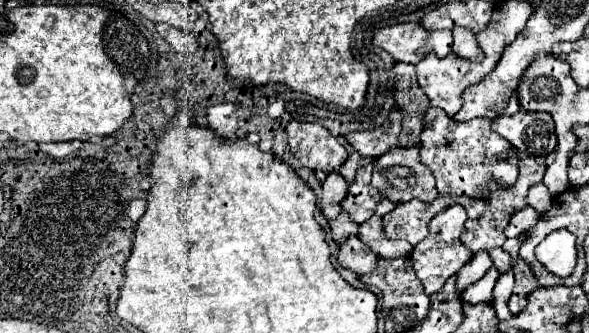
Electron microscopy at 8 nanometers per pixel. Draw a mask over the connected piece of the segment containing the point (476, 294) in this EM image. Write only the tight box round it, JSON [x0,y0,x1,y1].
[462,267,498,305]

